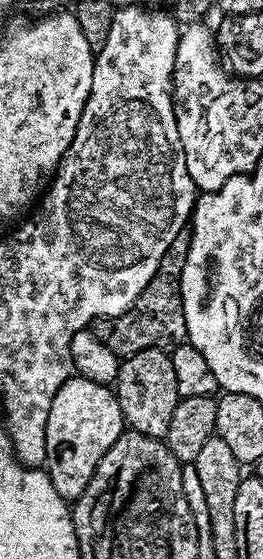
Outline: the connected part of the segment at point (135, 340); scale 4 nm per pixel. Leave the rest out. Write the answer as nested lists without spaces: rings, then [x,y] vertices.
[[[183,237],[173,241],[157,273],[149,281],[149,285],[145,285],[145,289],[137,297],[135,304],[125,314],[95,320],[93,330],[97,341],[101,341],[101,345],[109,345],[109,349],[113,349],[115,355],[126,357],[154,347],[174,349],[180,343],[187,342],[185,313],[179,292],[187,244],[188,240]]]

